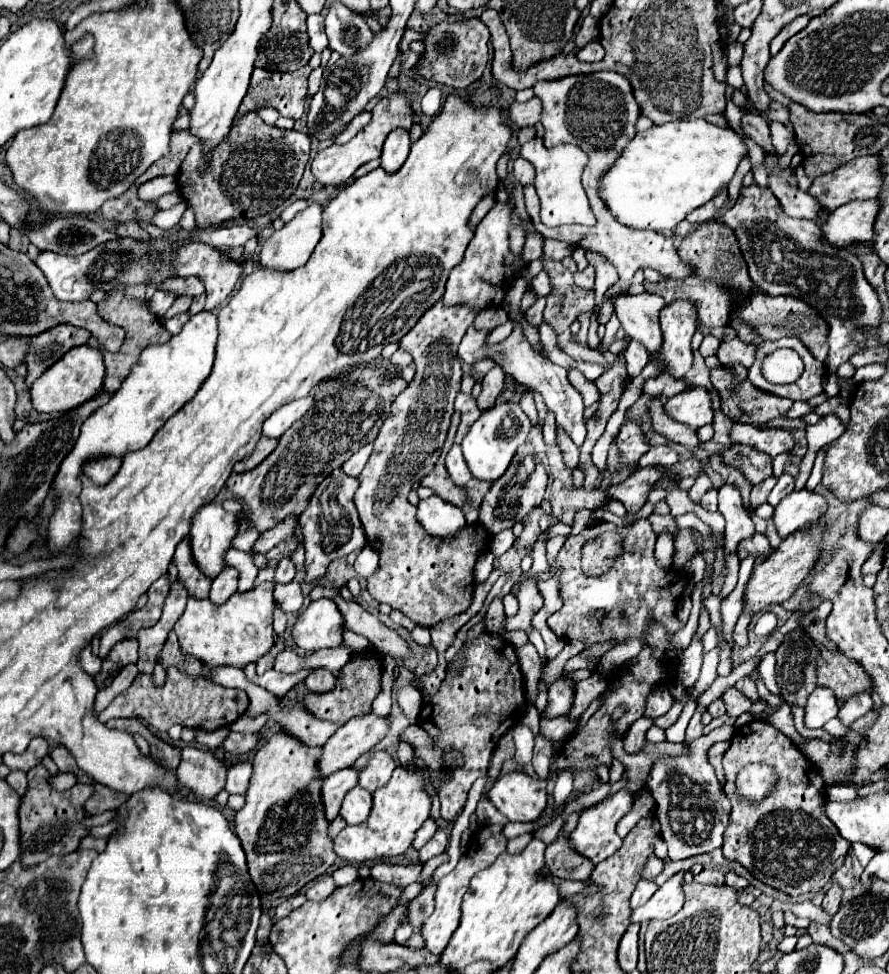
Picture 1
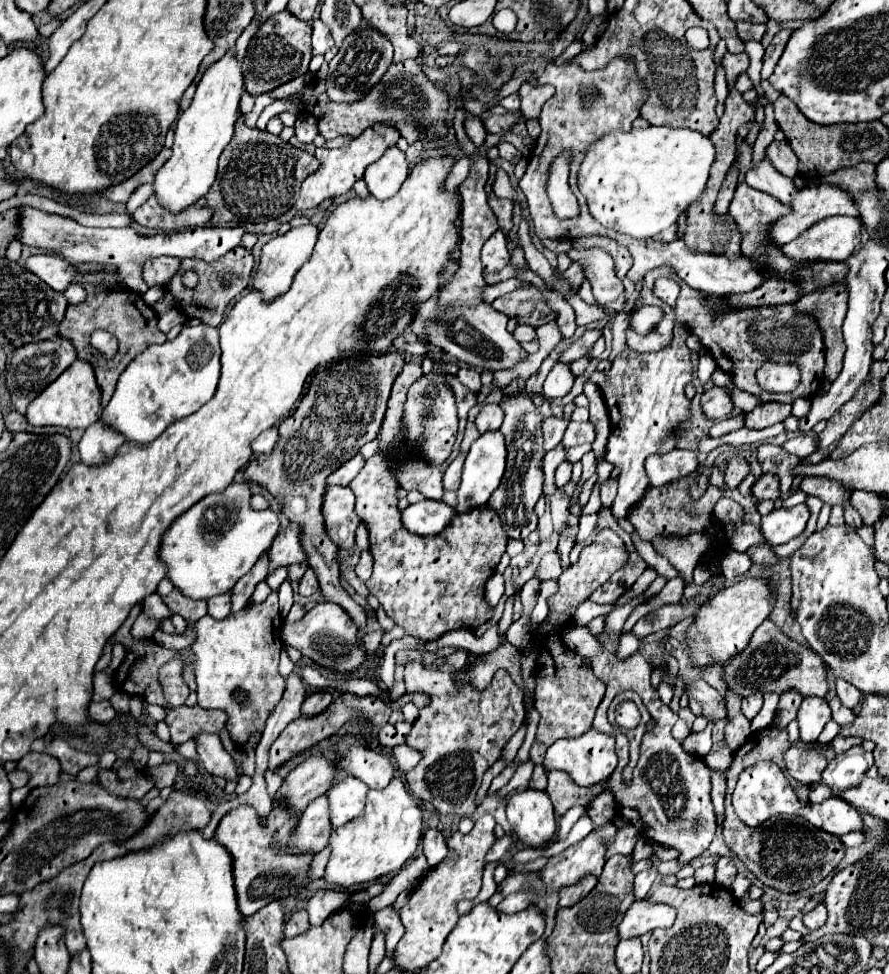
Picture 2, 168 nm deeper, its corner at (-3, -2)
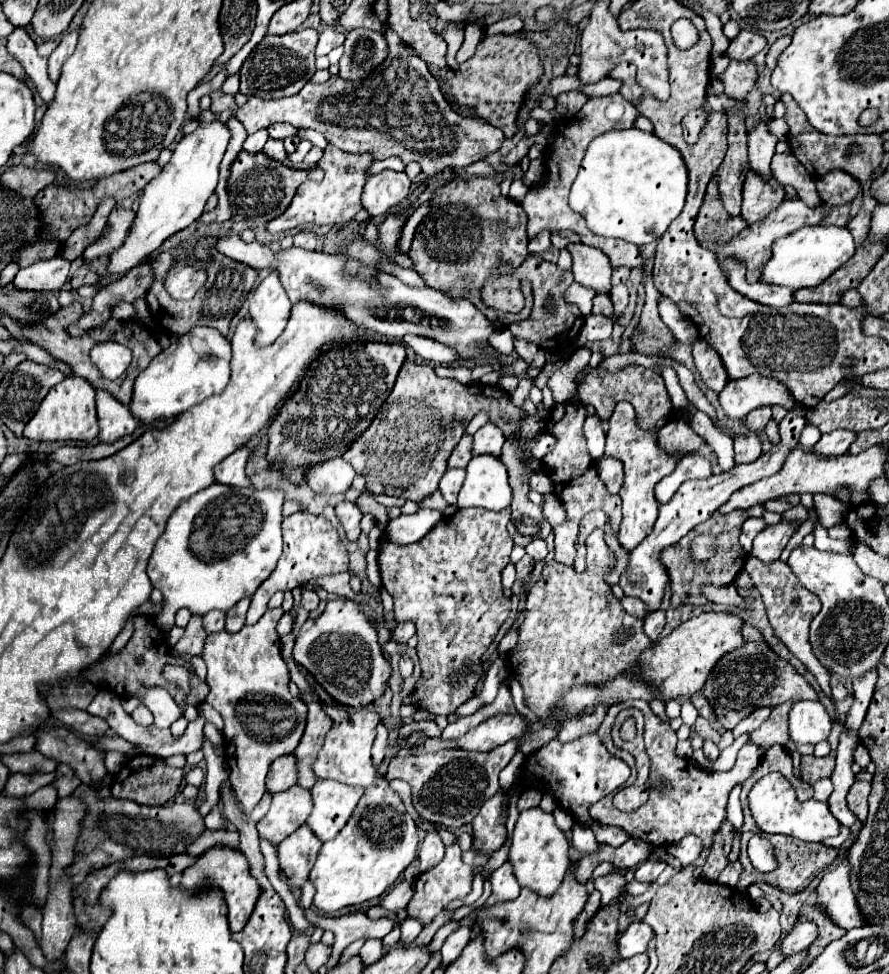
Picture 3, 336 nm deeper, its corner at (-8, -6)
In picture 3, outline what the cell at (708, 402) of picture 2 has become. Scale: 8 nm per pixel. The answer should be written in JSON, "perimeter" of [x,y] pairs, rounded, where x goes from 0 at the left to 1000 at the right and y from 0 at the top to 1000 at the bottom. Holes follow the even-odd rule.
{"perimeter":[[[844,385],[837,389],[821,391],[810,401],[808,412],[819,430],[832,432],[844,422],[857,416],[880,416],[882,420],[891,420],[895,412],[886,406],[889,403],[884,401],[884,397],[875,393],[871,387]]]}

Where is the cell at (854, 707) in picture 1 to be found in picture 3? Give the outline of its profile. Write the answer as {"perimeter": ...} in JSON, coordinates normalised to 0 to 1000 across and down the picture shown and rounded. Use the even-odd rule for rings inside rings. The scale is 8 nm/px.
{"perimeter":[[[936,693],[934,703],[936,703],[936,714],[938,714],[940,720],[949,720],[949,718],[954,718],[954,707],[947,703],[947,699],[945,699],[943,695]]]}

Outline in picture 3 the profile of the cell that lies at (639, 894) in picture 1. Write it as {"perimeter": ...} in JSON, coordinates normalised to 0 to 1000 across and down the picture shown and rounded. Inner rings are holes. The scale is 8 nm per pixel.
{"perimeter":[[[722,884],[720,888],[718,888],[718,892],[715,892],[715,902],[720,905],[720,907],[727,907],[727,909],[731,909],[745,894],[749,892],[749,886],[747,884]]]}

